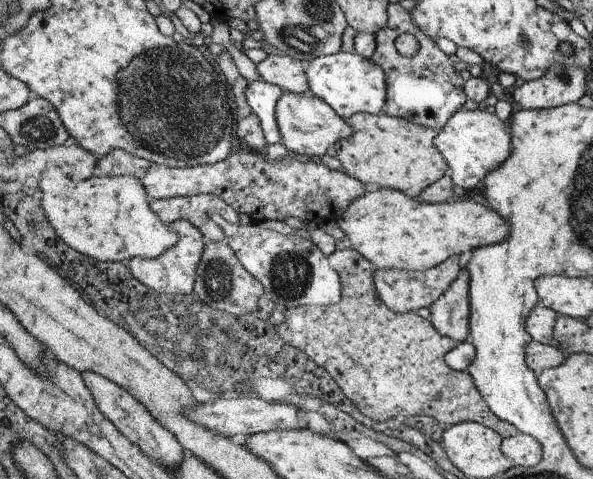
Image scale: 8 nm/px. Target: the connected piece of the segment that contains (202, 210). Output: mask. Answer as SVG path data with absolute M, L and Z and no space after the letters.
M210 194L206 196L185 196L172 197L169 199L156 199L151 201L150 208L162 219L162 222L172 226L182 220L194 224L199 228L206 242L225 241L225 232L212 220L210 204L212 204Z

